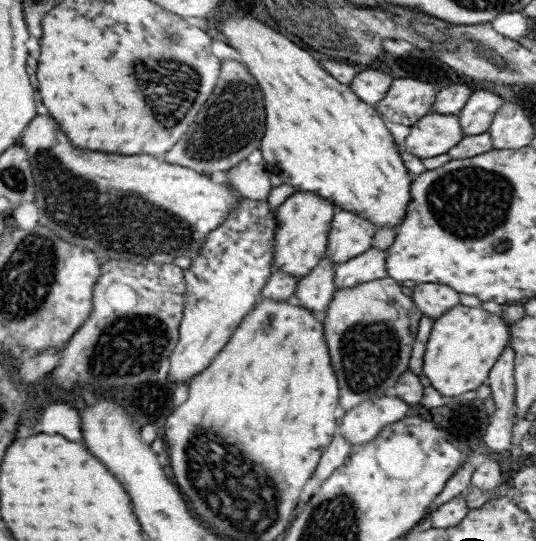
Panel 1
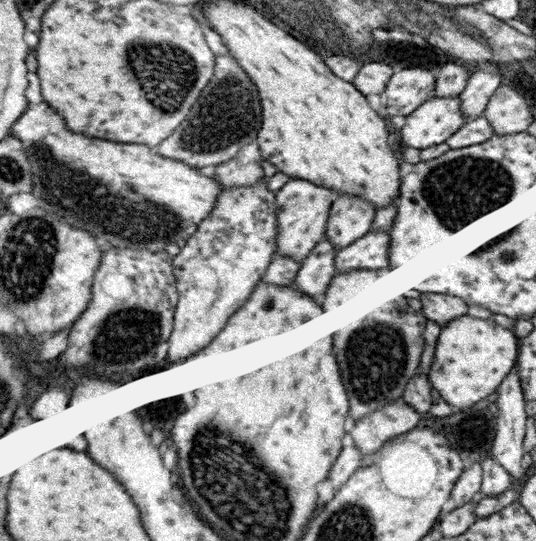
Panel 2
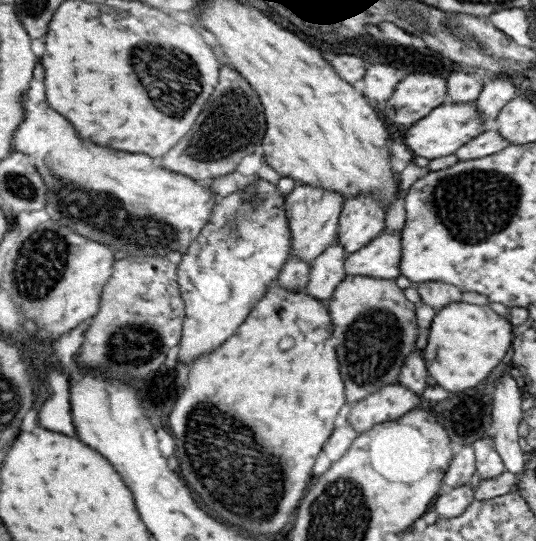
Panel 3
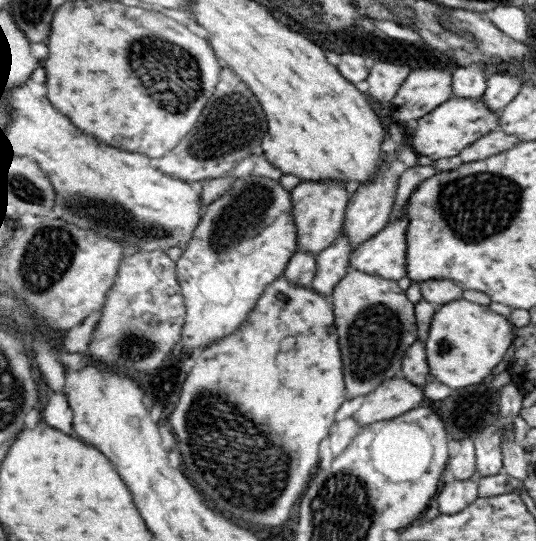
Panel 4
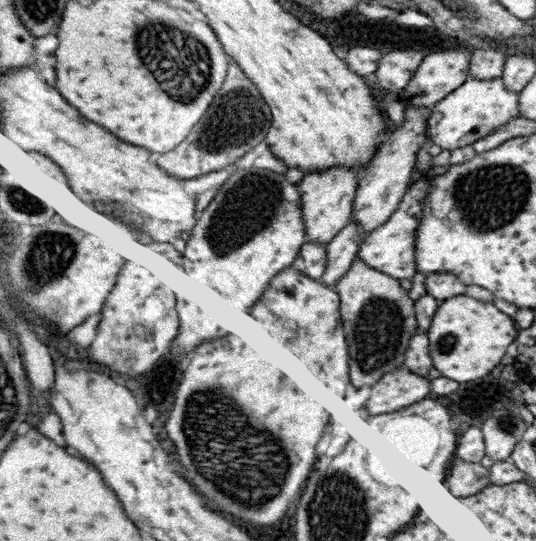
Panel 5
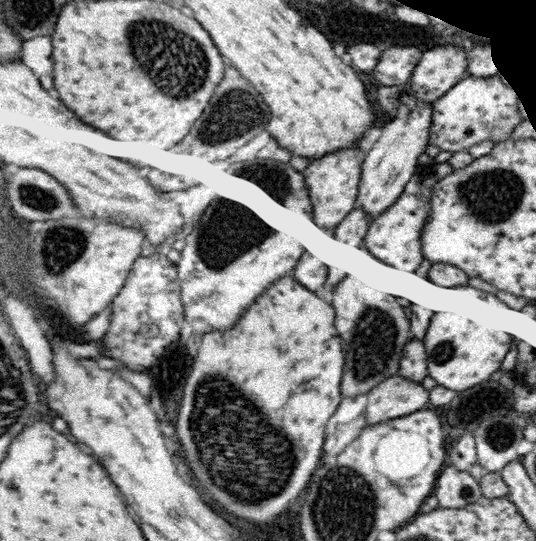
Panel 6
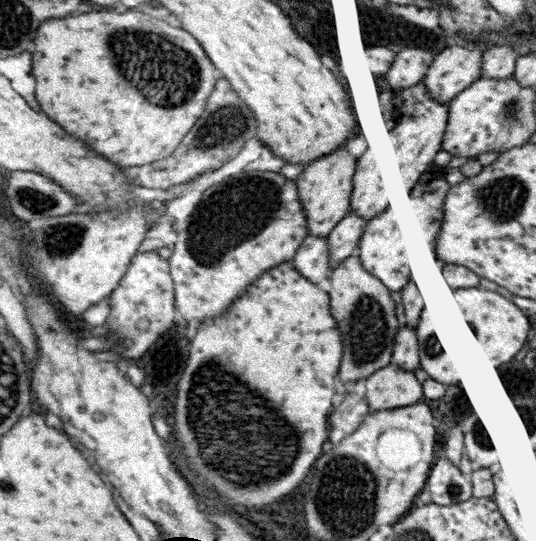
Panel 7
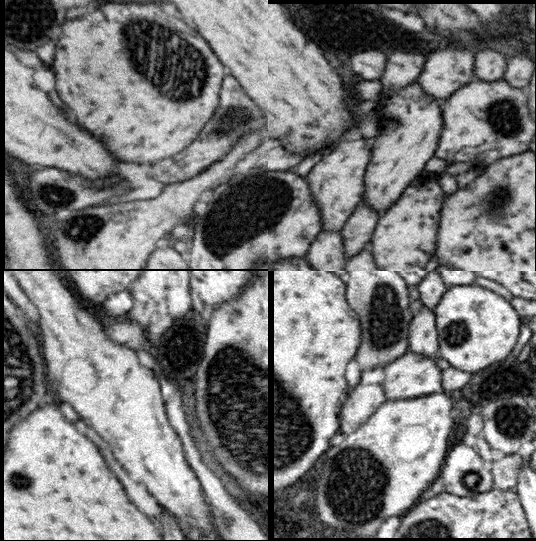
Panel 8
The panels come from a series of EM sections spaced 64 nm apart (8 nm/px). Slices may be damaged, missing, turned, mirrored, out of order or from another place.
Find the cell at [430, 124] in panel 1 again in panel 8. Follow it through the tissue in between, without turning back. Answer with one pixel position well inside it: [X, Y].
[488, 120]

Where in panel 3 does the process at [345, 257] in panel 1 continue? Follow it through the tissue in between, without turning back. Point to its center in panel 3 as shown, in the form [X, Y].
[364, 219]

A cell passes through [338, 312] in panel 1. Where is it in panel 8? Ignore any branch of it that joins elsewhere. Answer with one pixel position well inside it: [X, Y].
[378, 293]

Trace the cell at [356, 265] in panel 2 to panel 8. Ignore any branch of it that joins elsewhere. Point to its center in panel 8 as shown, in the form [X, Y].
[405, 240]

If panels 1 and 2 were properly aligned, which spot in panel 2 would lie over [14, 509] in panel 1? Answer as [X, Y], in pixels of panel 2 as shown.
[23, 525]

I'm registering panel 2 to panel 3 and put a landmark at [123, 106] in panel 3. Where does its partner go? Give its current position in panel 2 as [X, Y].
[118, 97]

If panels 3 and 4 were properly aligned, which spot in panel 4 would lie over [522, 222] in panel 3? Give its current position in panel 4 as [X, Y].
[522, 222]

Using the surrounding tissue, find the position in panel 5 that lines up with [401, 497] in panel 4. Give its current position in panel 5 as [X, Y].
[393, 506]

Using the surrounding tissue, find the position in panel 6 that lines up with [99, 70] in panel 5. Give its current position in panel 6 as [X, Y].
[94, 71]

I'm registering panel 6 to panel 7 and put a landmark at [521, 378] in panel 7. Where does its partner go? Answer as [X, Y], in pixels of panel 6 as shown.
[502, 392]

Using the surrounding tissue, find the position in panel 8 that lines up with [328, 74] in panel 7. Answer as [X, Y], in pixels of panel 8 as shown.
[336, 74]

